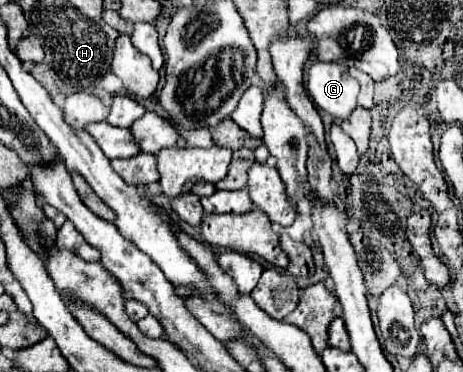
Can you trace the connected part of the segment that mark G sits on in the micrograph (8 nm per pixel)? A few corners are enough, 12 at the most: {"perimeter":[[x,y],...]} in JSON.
{"perimeter":[[315,61],[307,95],[331,117],[357,107],[359,83],[339,63]]}

